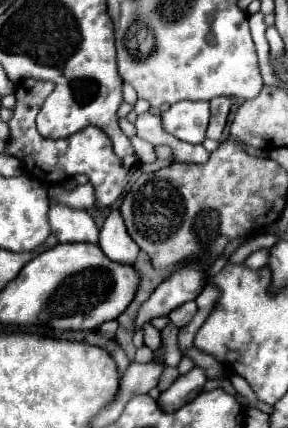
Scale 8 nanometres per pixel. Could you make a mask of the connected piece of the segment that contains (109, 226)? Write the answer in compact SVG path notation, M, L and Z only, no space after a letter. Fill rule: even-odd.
M113 210L107 216L107 220L101 228L99 246L103 248L103 254L109 260L121 262L121 264L127 264L127 266L135 266L135 260L139 256L139 246L129 238L119 210Z

